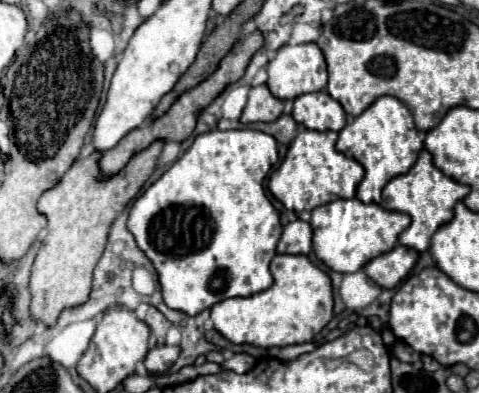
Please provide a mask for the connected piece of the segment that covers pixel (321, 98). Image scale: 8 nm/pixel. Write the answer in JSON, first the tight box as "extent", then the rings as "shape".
{"extent":[293,92,347,132],"shape":[[[327,92],[303,94],[293,104],[293,118],[297,124],[309,130],[335,130],[339,132],[347,124],[343,106]]]}

